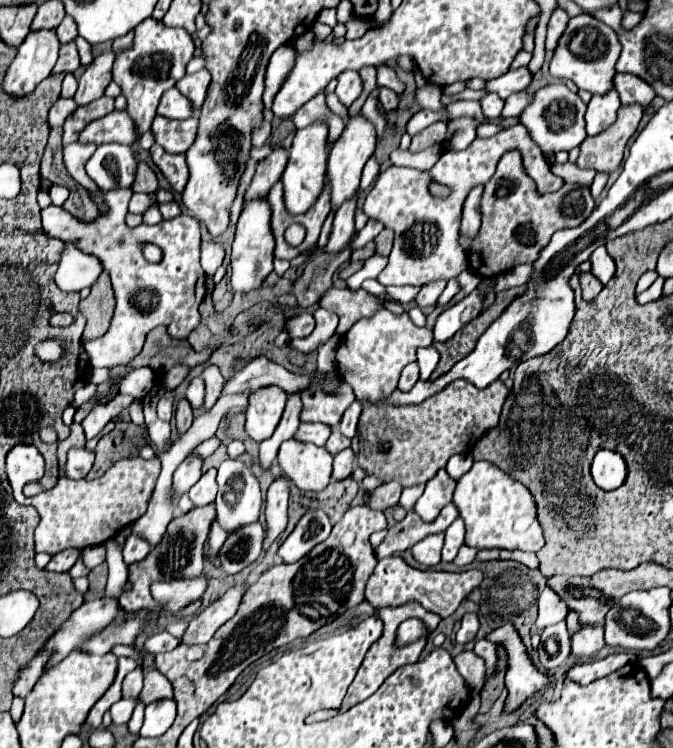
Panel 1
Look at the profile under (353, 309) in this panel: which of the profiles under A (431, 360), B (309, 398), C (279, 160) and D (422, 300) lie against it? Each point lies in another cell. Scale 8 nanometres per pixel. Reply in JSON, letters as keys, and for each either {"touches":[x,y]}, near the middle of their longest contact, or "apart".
{"A":"apart","B":"apart","C":"apart","D":"apart"}

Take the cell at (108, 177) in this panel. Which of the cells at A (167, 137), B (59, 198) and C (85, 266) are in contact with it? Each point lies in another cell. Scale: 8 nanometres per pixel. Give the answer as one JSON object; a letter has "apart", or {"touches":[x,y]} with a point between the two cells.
{"A":"apart","B":"apart","C":"apart"}

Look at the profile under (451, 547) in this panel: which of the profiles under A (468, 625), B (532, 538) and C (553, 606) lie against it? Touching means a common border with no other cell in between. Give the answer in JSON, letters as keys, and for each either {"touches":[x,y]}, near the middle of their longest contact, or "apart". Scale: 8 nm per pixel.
{"A":"apart","B":{"touches":[465,528]},"C":"apart"}

